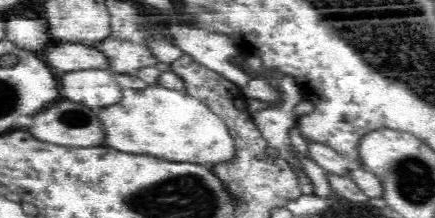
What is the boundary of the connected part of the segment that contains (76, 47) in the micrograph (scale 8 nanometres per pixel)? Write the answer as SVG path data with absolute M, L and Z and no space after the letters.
M55 42L46 46L46 58L44 62L50 64L52 68L62 72L72 72L74 70L90 70L90 68L109 69L110 61L102 52L94 47L76 44L75 42Z

